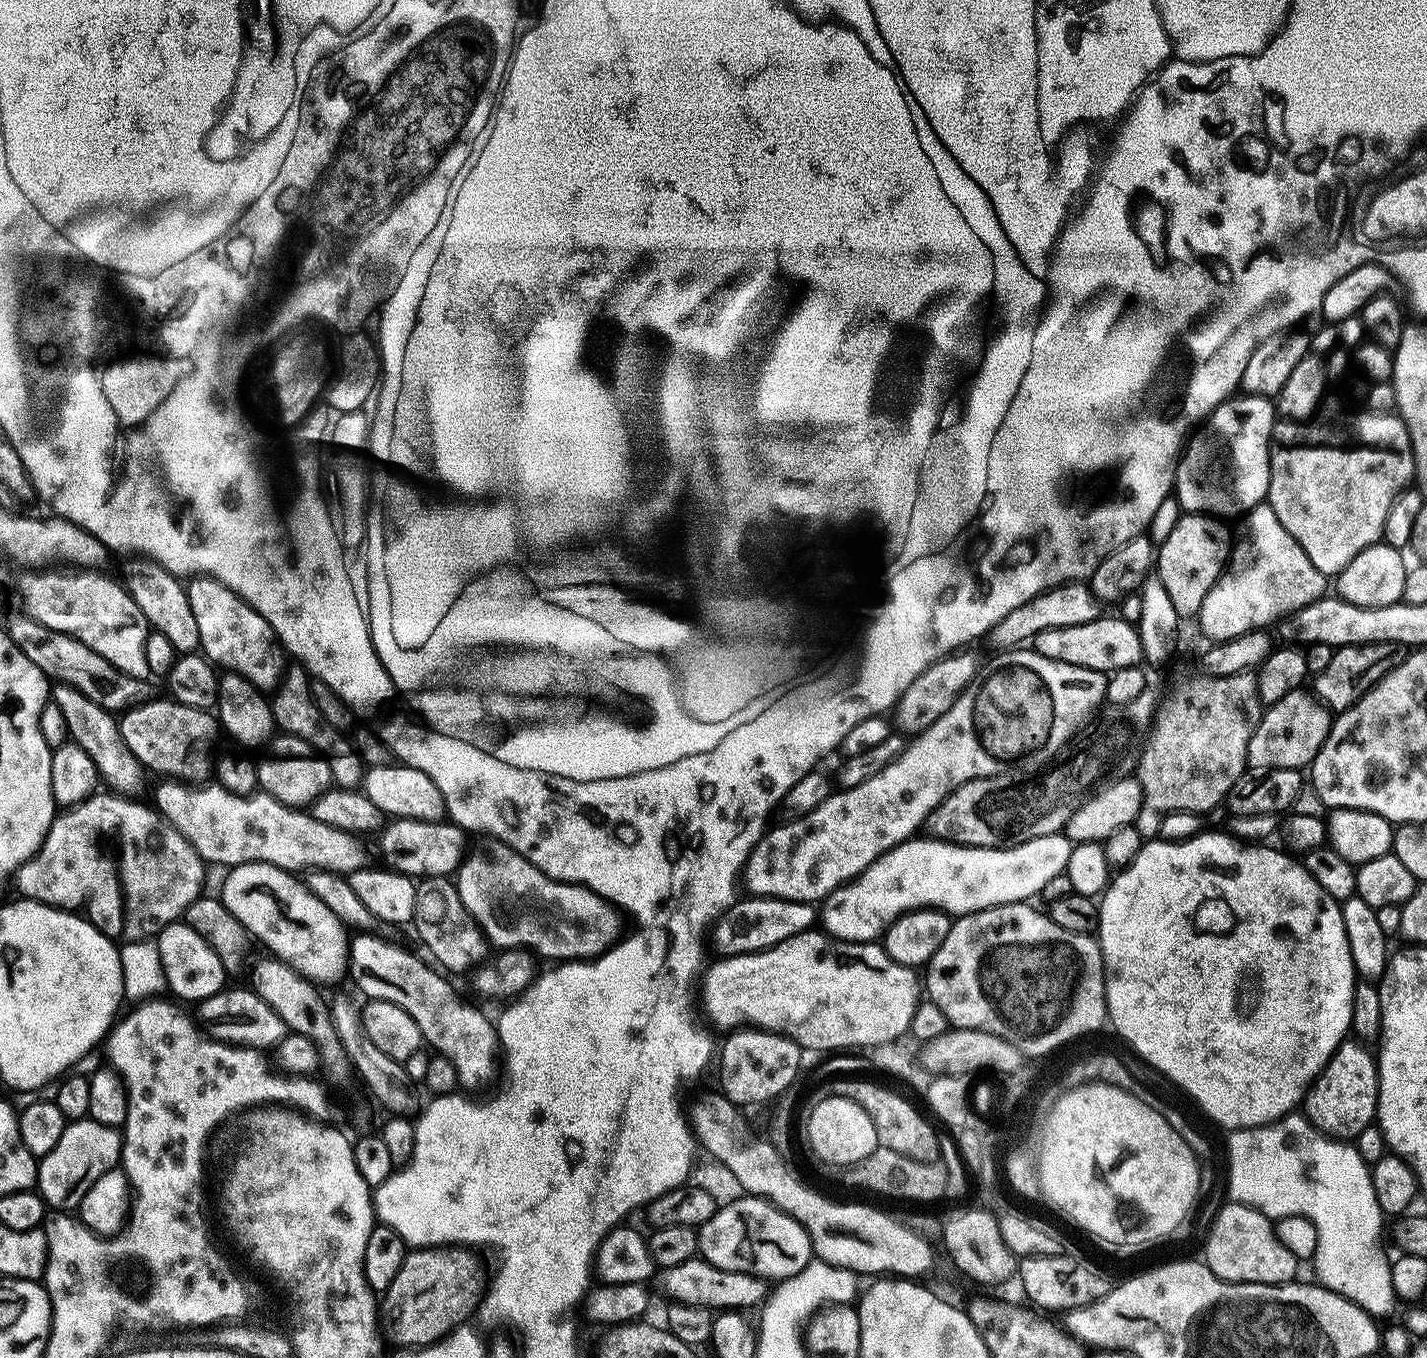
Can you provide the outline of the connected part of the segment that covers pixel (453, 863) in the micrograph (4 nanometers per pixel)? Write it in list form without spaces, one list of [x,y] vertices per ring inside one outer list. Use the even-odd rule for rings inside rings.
[[[396,818],[380,828],[378,837],[380,837],[380,856],[385,860],[381,861],[391,871],[401,872],[403,876],[413,878],[451,877],[460,865],[462,849],[465,847],[463,840],[465,837],[457,824],[434,820],[402,820]]]

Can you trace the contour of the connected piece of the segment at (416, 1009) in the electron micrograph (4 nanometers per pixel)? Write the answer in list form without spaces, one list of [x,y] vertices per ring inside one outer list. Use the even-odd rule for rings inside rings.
[[[356,934],[356,937],[351,937],[350,980],[352,976],[353,982],[365,992],[368,1000],[385,1000],[394,1002],[394,1006],[402,1006],[402,1010],[406,1010],[406,1014],[410,1014],[410,1018],[418,1022],[418,1030],[422,1030],[425,1045],[429,1049],[432,1047],[433,1053],[448,1056],[450,1062],[454,1062],[454,1068],[458,1070],[458,1078],[463,1087],[472,1088],[475,1084],[482,1083],[491,1074],[495,1062],[496,1065],[498,1062],[498,1037],[493,1021],[488,1021],[478,1009],[463,1004],[431,963],[423,964],[414,953],[407,952],[406,949],[399,948],[380,936],[372,935],[376,934]]]

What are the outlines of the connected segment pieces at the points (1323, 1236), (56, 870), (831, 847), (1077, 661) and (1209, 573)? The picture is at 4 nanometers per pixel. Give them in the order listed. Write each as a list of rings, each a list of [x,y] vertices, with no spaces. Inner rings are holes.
[[[1289,1114],[1275,1120],[1272,1124],[1263,1124],[1261,1128],[1241,1128],[1233,1131],[1232,1136],[1228,1140],[1228,1192],[1233,1201],[1238,1204],[1245,1204],[1254,1210],[1261,1212],[1263,1216],[1278,1221],[1284,1216],[1301,1216],[1302,1218],[1310,1218],[1310,1222],[1314,1222],[1314,1226],[1318,1230],[1318,1250],[1314,1257],[1314,1265],[1316,1264],[1315,1279],[1319,1281],[1325,1288],[1329,1288],[1331,1292],[1337,1292],[1340,1296],[1346,1296],[1349,1300],[1353,1300],[1364,1312],[1373,1318],[1381,1318],[1391,1310],[1398,1297],[1392,1290],[1392,1273],[1390,1271],[1389,1261],[1383,1260],[1380,1256],[1372,1256],[1372,1251],[1376,1248],[1376,1238],[1380,1234],[1380,1220],[1382,1221],[1382,1213],[1378,1206],[1378,1198],[1374,1198],[1374,1182],[1372,1181],[1372,1173],[1369,1165],[1358,1154],[1358,1150],[1351,1143],[1337,1140],[1331,1136],[1325,1136],[1324,1133],[1316,1129],[1308,1117],[1303,1114]],[[1356,1272],[1368,1272],[1364,1276],[1364,1280],[1356,1280]]]
[[[93,794],[57,815],[35,856],[16,872],[14,885],[20,891],[17,893],[25,900],[37,900],[39,904],[49,904],[52,908],[79,910],[113,942],[155,937],[166,925],[177,923],[184,911],[205,891],[206,862],[155,807],[131,804],[120,794],[100,795]]]
[[[958,706],[956,712],[954,712],[954,720],[952,722],[952,711],[946,710],[946,714],[942,714],[942,718],[938,718],[938,722],[934,722],[929,726],[925,732],[919,733],[916,740],[905,747],[904,752],[900,757],[896,759],[890,766],[886,766],[886,770],[882,770],[882,774],[874,774],[874,778],[866,778],[866,782],[862,782],[862,786],[857,788],[846,788],[843,790],[833,791],[827,799],[822,802],[822,806],[818,806],[814,811],[808,812],[805,816],[798,816],[789,819],[789,824],[784,824],[781,828],[773,827],[771,830],[765,831],[764,837],[756,843],[756,848],[750,854],[747,864],[744,866],[742,873],[743,883],[748,883],[748,888],[753,897],[757,896],[770,896],[773,900],[803,900],[805,902],[820,902],[823,901],[835,888],[840,888],[844,884],[848,883],[849,880],[855,880],[856,877],[860,876],[864,871],[869,868],[874,861],[877,860],[883,854],[883,852],[889,852],[894,846],[904,843],[905,840],[913,839],[917,835],[916,832],[919,828],[925,827],[928,816],[937,808],[942,801],[950,795],[955,788],[960,784],[965,784],[971,780],[977,780],[983,776],[988,776],[988,766],[984,764],[984,752],[978,748],[978,744],[974,744],[974,736],[972,732],[968,730],[968,722],[960,722],[960,718],[964,716],[962,714],[962,708]]]
[[[1101,618],[1078,626],[1042,630],[1034,638],[1034,651],[1042,654],[1042,658],[1050,658],[1054,662],[1064,662],[1105,674],[1117,672],[1126,666],[1139,665],[1143,654],[1137,629],[1121,618]]]
[[[1184,514],[1170,531],[1170,536],[1158,545],[1154,572],[1166,588],[1167,597],[1180,618],[1195,617],[1199,613],[1202,602],[1206,602],[1206,594],[1210,594],[1214,582],[1218,582],[1218,578],[1226,570],[1234,540],[1233,537],[1228,537],[1228,528],[1224,524],[1227,523],[1207,514]]]

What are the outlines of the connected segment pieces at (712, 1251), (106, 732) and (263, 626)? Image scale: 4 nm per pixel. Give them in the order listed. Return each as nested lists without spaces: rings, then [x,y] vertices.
[[[747,1194],[741,1197],[730,1201],[725,1208],[717,1207],[714,1218],[699,1228],[699,1255],[722,1270],[745,1272],[769,1282],[787,1282],[814,1259],[806,1230],[768,1201]]]
[[[56,682],[50,688],[50,700],[62,710],[62,718],[66,718],[69,737],[75,743],[82,746],[90,754],[97,773],[104,776],[113,784],[113,789],[124,790],[128,784],[128,776],[134,776],[142,770],[139,760],[133,756],[132,751],[126,746],[126,742],[120,734],[120,727],[113,713],[106,711],[102,706],[90,702],[86,694],[71,688],[69,684]]]
[[[208,576],[189,579],[186,591],[190,610],[194,610],[194,618],[198,622],[203,655],[213,665],[221,664],[221,669],[245,676],[258,689],[275,689],[283,675],[286,660],[266,618],[262,618],[262,614],[252,609],[241,596],[234,595],[222,582]]]

